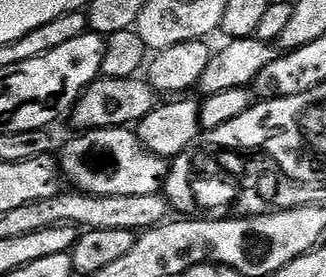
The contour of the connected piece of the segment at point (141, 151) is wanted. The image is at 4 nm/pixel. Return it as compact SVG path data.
M129 126L105 127L75 136L60 154L60 170L77 190L104 197L144 197L144 193L156 195L165 188L171 164L148 150Z

